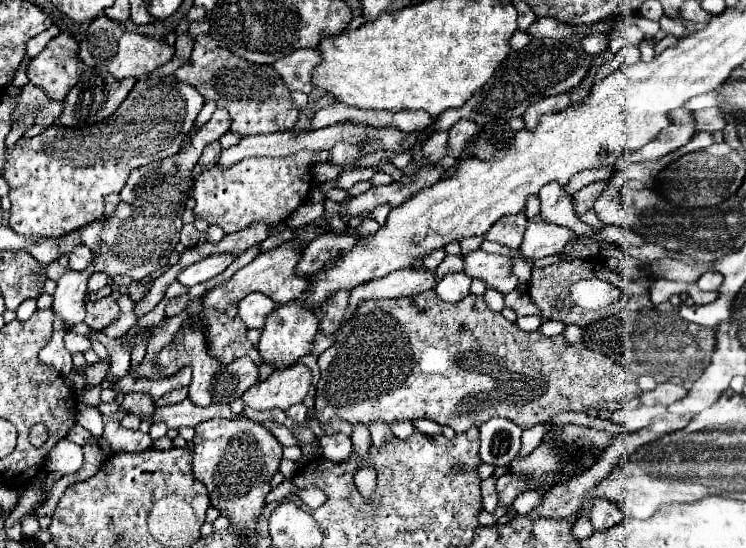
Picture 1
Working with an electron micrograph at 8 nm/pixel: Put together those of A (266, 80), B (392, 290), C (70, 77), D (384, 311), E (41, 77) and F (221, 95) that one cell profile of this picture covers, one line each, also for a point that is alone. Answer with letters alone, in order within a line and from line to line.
A F
B
C E
D

